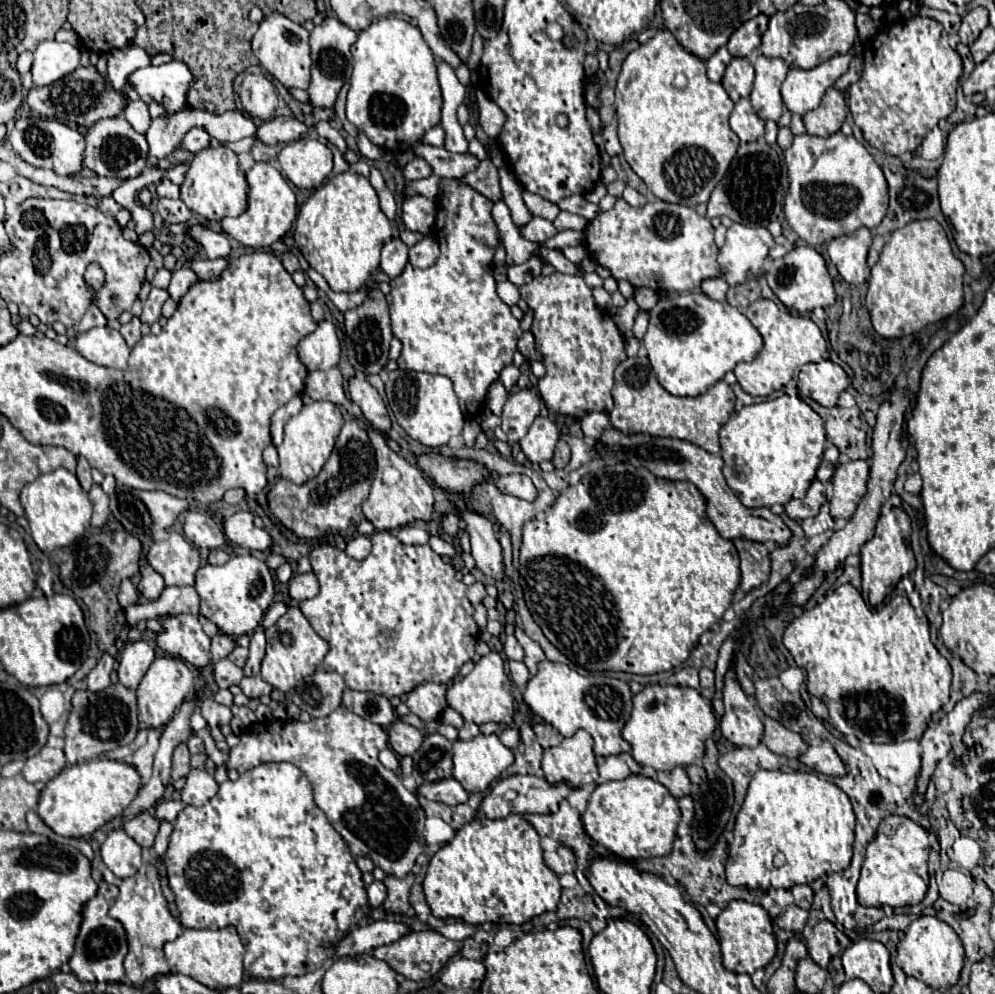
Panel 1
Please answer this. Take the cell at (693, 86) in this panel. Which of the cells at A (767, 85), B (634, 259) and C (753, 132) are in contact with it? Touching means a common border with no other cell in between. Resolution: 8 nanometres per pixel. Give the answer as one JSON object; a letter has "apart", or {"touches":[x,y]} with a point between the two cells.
{"A":"apart","B":{"touches":[675,203]},"C":{"touches":[729,123]}}

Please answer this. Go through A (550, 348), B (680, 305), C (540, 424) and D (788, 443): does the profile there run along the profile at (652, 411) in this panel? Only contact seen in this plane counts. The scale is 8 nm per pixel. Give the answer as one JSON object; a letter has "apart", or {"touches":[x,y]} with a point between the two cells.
{"A":{"touches":[613,383]},"B":{"touches":[665,388]},"C":"apart","D":{"touches":[718,432]}}

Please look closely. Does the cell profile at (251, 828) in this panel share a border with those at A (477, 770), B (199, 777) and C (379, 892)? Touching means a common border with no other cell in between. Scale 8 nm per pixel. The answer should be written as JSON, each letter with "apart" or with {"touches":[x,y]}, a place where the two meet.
{"A":"apart","B":{"touches":[207,801]},"C":{"touches":[367,899]}}

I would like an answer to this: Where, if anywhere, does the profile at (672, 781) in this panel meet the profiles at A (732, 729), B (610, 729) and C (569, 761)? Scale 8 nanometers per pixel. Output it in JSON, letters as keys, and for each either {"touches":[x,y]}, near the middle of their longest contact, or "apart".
{"A":"apart","B":"apart","C":"apart"}

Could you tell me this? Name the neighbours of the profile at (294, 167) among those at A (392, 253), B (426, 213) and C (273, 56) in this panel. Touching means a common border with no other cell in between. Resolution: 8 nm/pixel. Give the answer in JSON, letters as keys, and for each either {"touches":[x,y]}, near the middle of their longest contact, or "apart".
{"A":"apart","B":"apart","C":"apart"}

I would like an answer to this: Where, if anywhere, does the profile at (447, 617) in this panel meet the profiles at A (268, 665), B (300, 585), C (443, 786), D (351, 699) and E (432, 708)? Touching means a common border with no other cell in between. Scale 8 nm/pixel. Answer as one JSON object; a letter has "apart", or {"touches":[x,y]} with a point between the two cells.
{"A":{"touches":[317,634]},"B":{"touches":[318,590]},"C":"apart","D":{"touches":[367,691]},"E":{"touches":[427,681]}}

